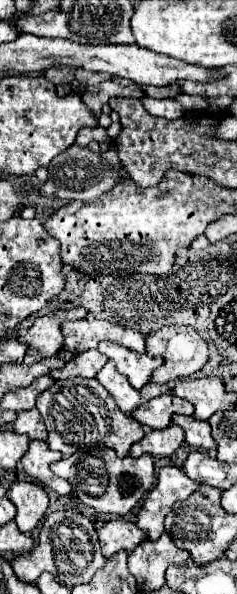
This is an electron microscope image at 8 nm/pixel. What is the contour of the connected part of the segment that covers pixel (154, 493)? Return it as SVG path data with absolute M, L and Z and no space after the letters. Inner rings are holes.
M176 466L160 468L156 486L148 492L138 512L136 526L146 530L150 540L158 540L164 532L164 516L170 512L174 502L186 500L196 488L198 482L190 480L180 468Z

